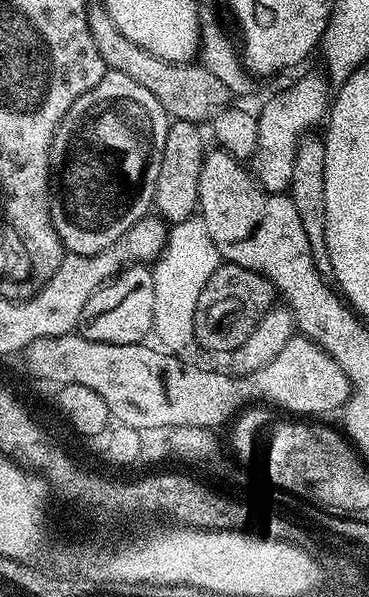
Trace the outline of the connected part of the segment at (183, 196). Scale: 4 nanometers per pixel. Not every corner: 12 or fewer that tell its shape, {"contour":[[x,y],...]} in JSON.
{"contour":[[172,120],[152,203],[193,219],[206,155],[200,124]]}

